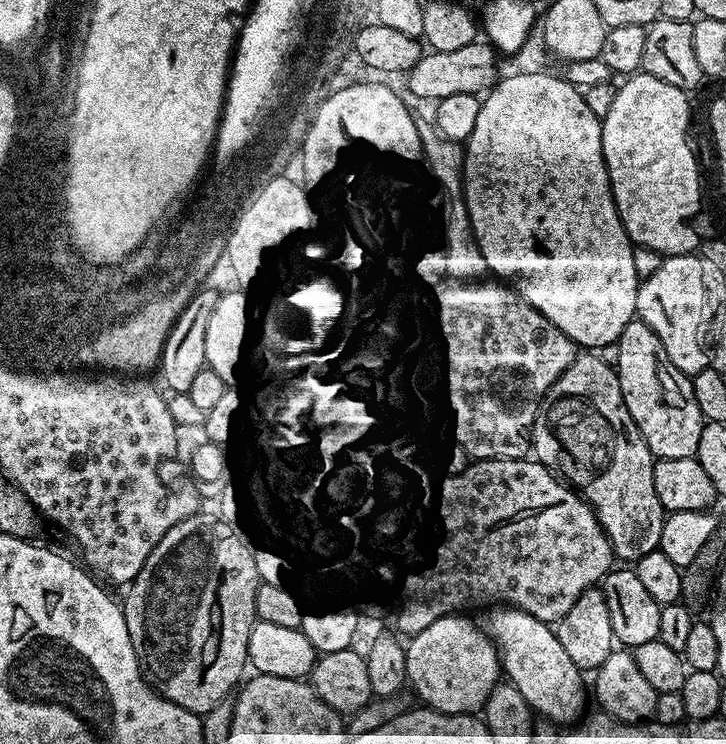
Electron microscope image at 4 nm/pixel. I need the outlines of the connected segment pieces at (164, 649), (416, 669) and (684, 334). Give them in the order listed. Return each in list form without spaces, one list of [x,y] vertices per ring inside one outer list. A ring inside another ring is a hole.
[[[201,510],[190,518],[182,518],[182,522],[170,526],[162,542],[154,546],[142,570],[127,585],[128,597],[122,600],[132,653],[140,660],[141,669],[146,670],[164,699],[197,714],[214,710],[218,702],[229,699],[230,693],[241,683],[244,668],[249,667],[248,643],[250,630],[257,621],[256,595],[262,581],[253,545],[248,545],[243,536],[215,511]]]
[[[449,614],[440,616],[426,630],[411,637],[406,644],[406,670],[407,683],[412,684],[414,691],[420,695],[421,705],[427,706],[433,712],[445,712],[447,716],[472,714],[483,709],[490,690],[501,679],[500,653],[496,651],[495,644],[489,640],[479,623],[476,624],[464,614]]]
[[[699,255],[670,256],[658,266],[658,270],[654,270],[654,274],[650,274],[650,278],[640,280],[636,290],[636,316],[644,320],[658,338],[662,338],[670,362],[690,378],[710,364],[705,341],[704,344],[700,341],[700,327],[706,324],[704,299],[708,296],[704,268],[705,261]]]

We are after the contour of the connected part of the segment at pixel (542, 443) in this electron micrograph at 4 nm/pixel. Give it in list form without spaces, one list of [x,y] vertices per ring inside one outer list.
[[[595,351],[577,354],[568,369],[552,383],[540,402],[540,413],[536,415],[532,427],[530,448],[539,463],[549,472],[559,474],[569,485],[575,486],[595,510],[617,561],[635,562],[659,549],[666,513],[662,502],[658,502],[658,490],[654,490],[654,457],[634,418],[630,418],[630,410],[626,410],[615,367],[607,365]]]

